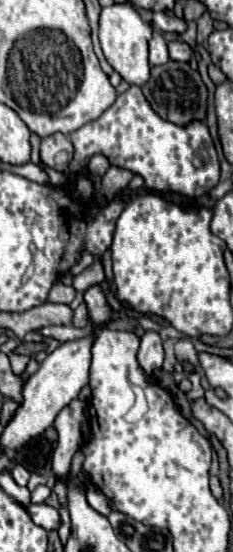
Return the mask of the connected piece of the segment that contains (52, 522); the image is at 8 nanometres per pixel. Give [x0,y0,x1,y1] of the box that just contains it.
[27,504,61,530]

